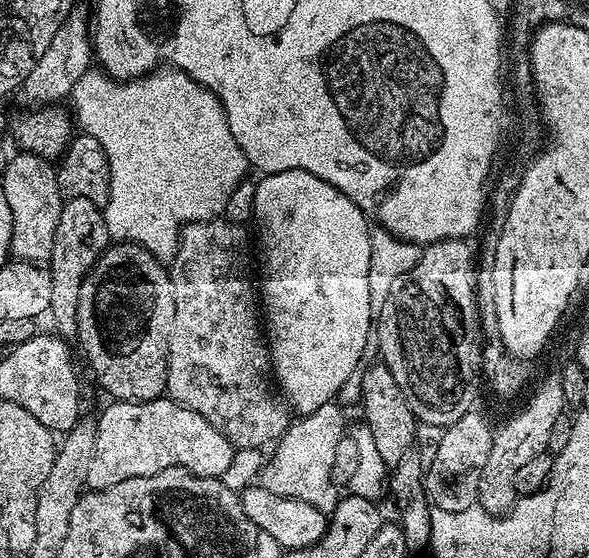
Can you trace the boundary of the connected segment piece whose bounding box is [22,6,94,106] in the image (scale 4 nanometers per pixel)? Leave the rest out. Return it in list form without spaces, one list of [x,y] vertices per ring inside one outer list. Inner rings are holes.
[[[77,6],[72,13],[58,26],[58,34],[50,41],[46,54],[34,66],[34,70],[24,79],[22,93],[32,106],[52,106],[64,102],[72,95],[78,78],[86,74],[94,64],[94,32],[90,27],[90,12]]]

